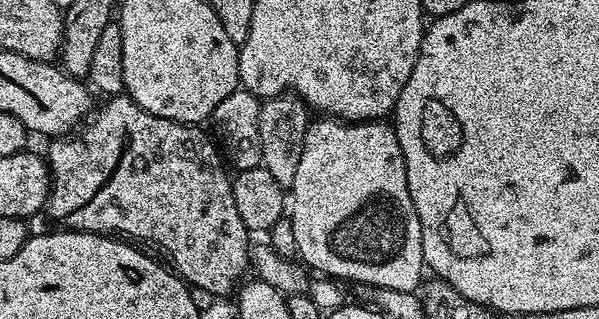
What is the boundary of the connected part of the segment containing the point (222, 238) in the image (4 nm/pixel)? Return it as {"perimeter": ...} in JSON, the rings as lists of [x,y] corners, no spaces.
{"perimeter":[[[127,94],[113,96],[105,99],[103,103],[104,105],[101,108],[99,105],[89,115],[88,119],[79,125],[78,131],[75,134],[69,135],[67,138],[53,139],[49,143],[52,145],[49,146],[48,152],[46,151],[46,163],[50,173],[50,187],[48,189],[48,203],[46,205],[47,215],[52,220],[53,218],[56,219],[60,223],[57,225],[61,229],[70,232],[119,234],[121,237],[127,238],[132,242],[139,242],[141,245],[153,244],[154,247],[161,248],[172,259],[173,265],[171,264],[171,267],[185,284],[210,290],[210,294],[215,296],[215,298],[222,298],[222,296],[228,295],[228,297],[231,297],[237,291],[241,281],[250,272],[250,233],[248,227],[244,225],[242,218],[238,215],[238,206],[234,206],[233,177],[230,175],[229,169],[222,159],[221,149],[214,143],[211,135],[208,137],[203,132],[205,130],[203,127],[195,124],[179,124],[173,120],[158,118],[154,114],[142,110],[142,106],[138,106],[132,100],[132,97]]]}

